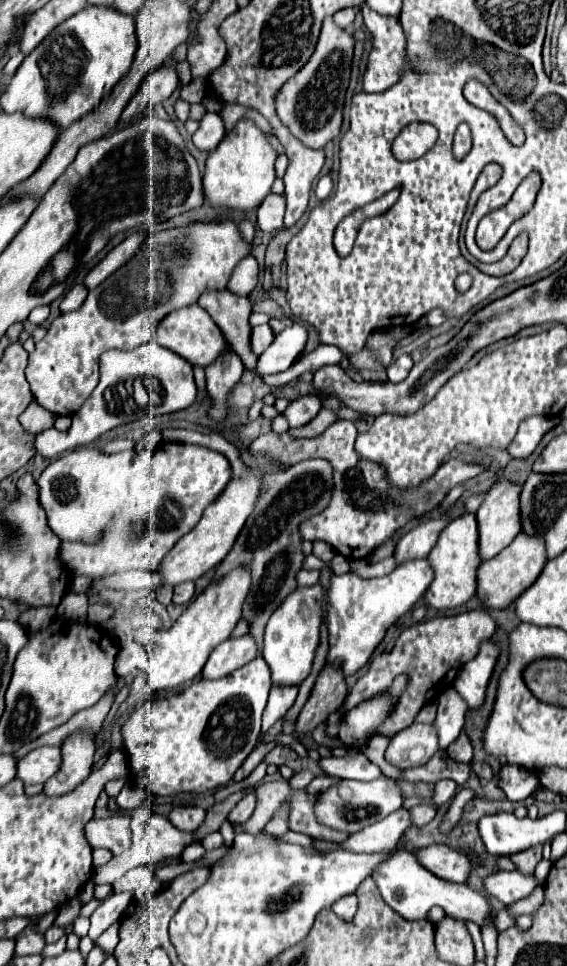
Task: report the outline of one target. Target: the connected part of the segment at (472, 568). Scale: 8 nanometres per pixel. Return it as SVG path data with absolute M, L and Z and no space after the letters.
M472 513L452 519L440 533L438 543L428 555L434 579L424 593L424 603L434 609L452 609L466 603L476 591L476 569L480 565L478 557L478 529L476 517Z

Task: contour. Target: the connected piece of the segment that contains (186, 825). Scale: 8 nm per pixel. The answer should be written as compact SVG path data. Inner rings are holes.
M174 807L168 815L168 819L178 827L180 831L194 831L204 821L206 811L202 807Z

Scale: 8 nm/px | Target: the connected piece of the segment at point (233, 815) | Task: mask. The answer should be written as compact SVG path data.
M246 793L246 795L238 801L238 805L230 811L228 821L230 821L230 823L242 823L244 819L248 819L248 817L252 815L254 807L256 807L256 797L254 797L254 793Z

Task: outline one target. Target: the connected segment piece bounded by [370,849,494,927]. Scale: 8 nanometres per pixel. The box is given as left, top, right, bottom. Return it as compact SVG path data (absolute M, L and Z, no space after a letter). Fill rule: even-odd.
M396 849L396 851L392 851L392 855L386 855L386 859L378 863L378 867L374 869L374 873L370 877L376 881L384 901L394 911L398 911L404 919L426 919L426 913L432 905L440 905L448 917L470 919L470 921L478 923L480 927L484 925L486 919L494 919L490 903L482 893L470 889L468 885L458 885L458 883L436 877L434 873L430 873L428 869L424 869L418 863L414 853L410 853L406 849L400 849L400 851Z

